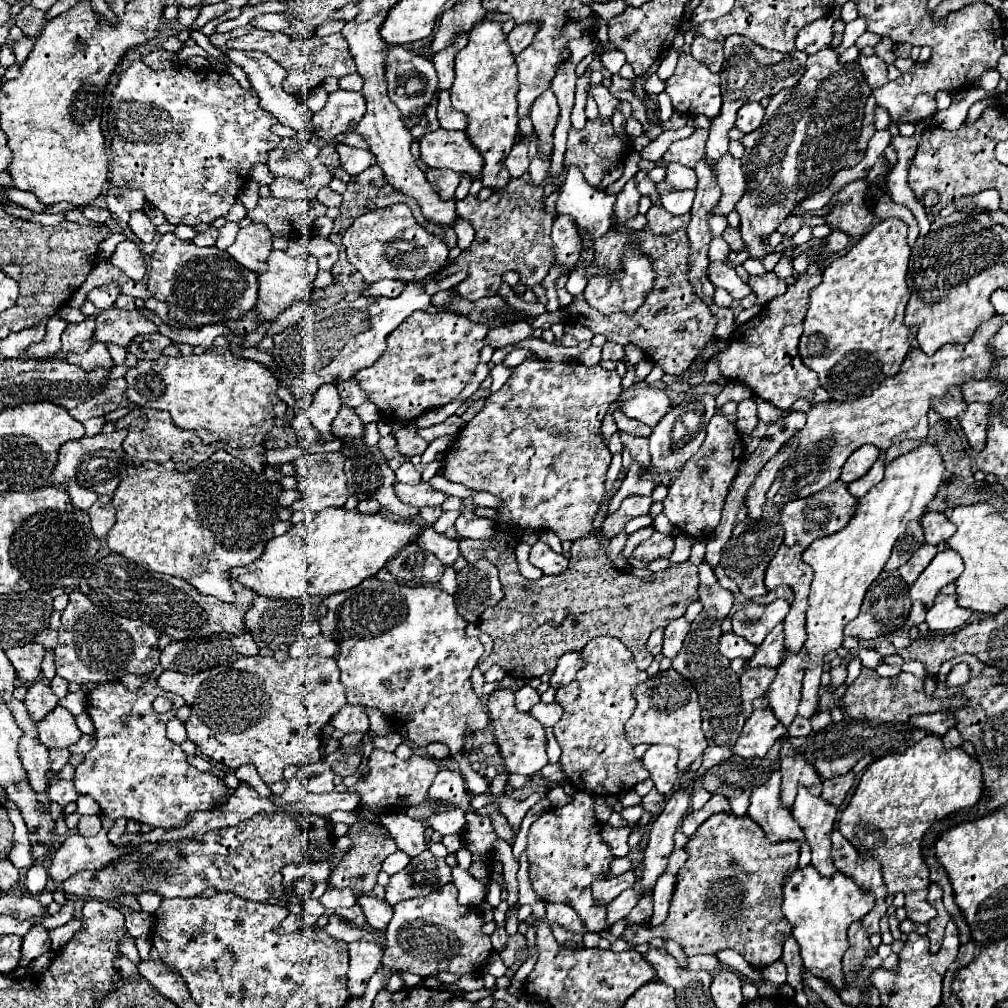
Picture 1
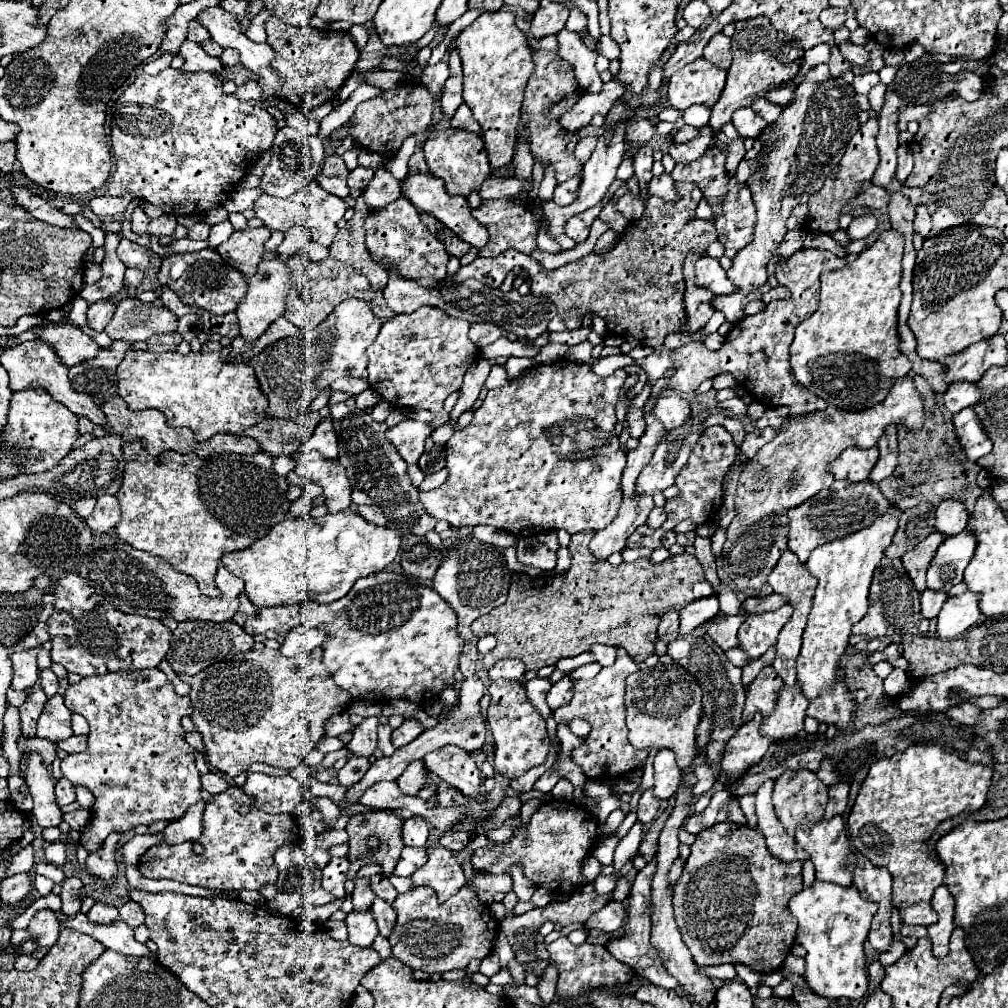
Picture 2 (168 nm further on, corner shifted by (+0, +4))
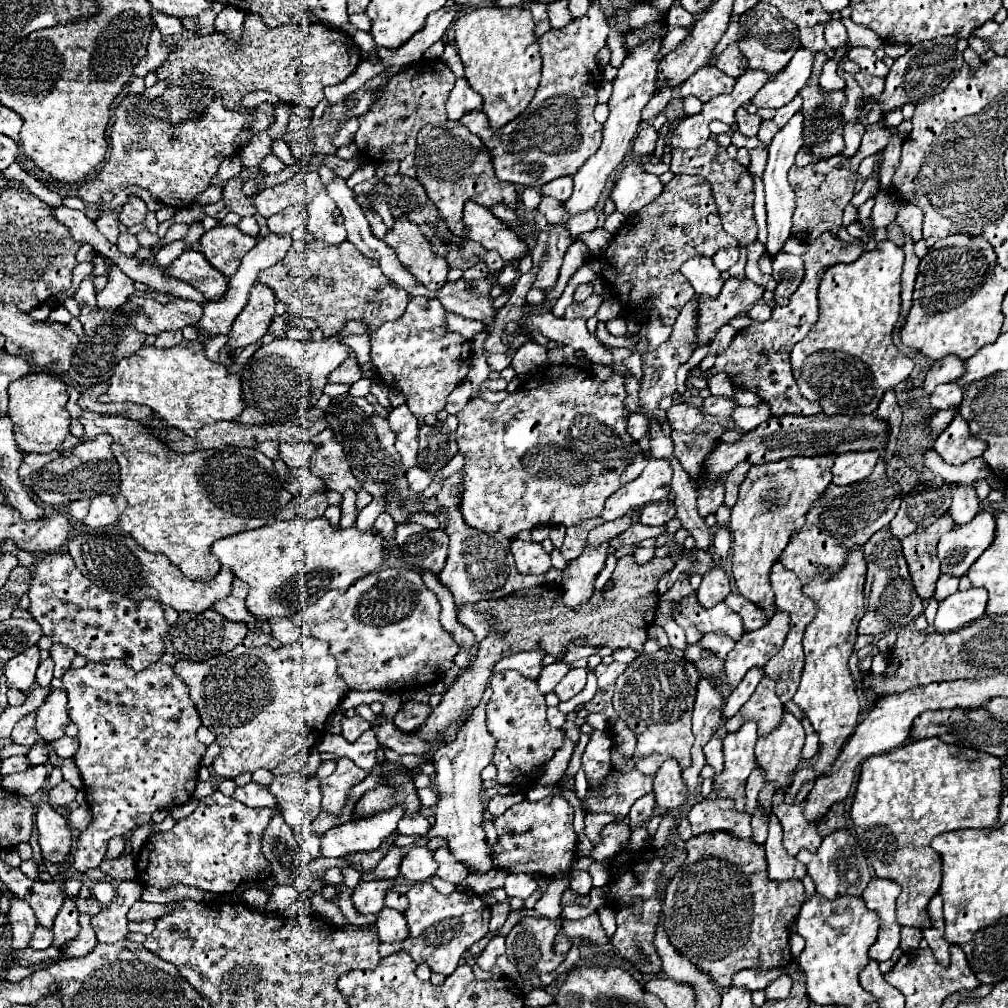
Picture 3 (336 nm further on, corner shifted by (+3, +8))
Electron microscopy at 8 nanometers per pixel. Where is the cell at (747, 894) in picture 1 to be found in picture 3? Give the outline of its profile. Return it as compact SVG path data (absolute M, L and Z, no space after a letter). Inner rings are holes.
M726 831L696 835L686 841L688 857L680 871L666 887L666 931L670 943L688 955L700 971L708 973L720 987L730 987L734 973L742 969L774 969L792 963L788 937L790 923L796 919L800 903L804 903L804 885L800 879L772 881L766 871L764 847L752 839L740 839Z

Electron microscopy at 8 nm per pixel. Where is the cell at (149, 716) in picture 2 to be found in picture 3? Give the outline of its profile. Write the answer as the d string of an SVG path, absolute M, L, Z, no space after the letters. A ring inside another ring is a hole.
M110 659L106 663L84 665L82 669L68 669L62 683L68 693L68 715L78 725L80 747L74 763L80 769L86 803L92 811L92 821L88 829L80 833L74 851L74 867L84 873L100 865L106 855L106 845L114 835L126 835L150 823L156 809L174 809L190 801L206 745L196 739L200 717L188 695L188 687L174 675L174 669L162 661L134 671L124 661Z

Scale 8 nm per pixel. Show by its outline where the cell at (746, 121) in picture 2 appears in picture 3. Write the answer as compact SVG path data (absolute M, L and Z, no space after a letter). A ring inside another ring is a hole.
M740 107L736 111L736 123L738 123L738 131L746 137L756 137L758 129L760 129L760 115L758 113L748 113L744 107Z

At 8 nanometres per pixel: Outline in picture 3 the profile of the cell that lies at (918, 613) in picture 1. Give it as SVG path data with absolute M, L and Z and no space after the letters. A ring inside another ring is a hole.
M940 575L932 599L944 601L948 595L952 595L952 593L956 593L956 591L958 591L958 577L952 577L952 575Z

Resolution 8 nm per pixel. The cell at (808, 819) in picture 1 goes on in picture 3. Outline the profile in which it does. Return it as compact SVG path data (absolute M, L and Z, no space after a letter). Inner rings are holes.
M836 829L834 833L830 833L822 839L822 845L816 849L816 853L800 851L796 855L806 865L808 875L812 877L816 891L822 897L834 899L836 895L856 895L856 897L862 895L872 871L868 867L868 861L864 857L862 849L852 849L854 843L856 843L856 839L846 829Z

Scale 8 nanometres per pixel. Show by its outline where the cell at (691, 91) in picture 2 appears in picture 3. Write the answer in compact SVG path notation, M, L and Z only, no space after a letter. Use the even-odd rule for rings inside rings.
M704 65L704 67L700 67L700 71L696 71L696 75L690 75L684 83L678 85L678 95L680 97L694 95L702 103L706 103L708 99L712 99L716 95L730 93L734 83L736 83L736 79L728 77L724 71Z

